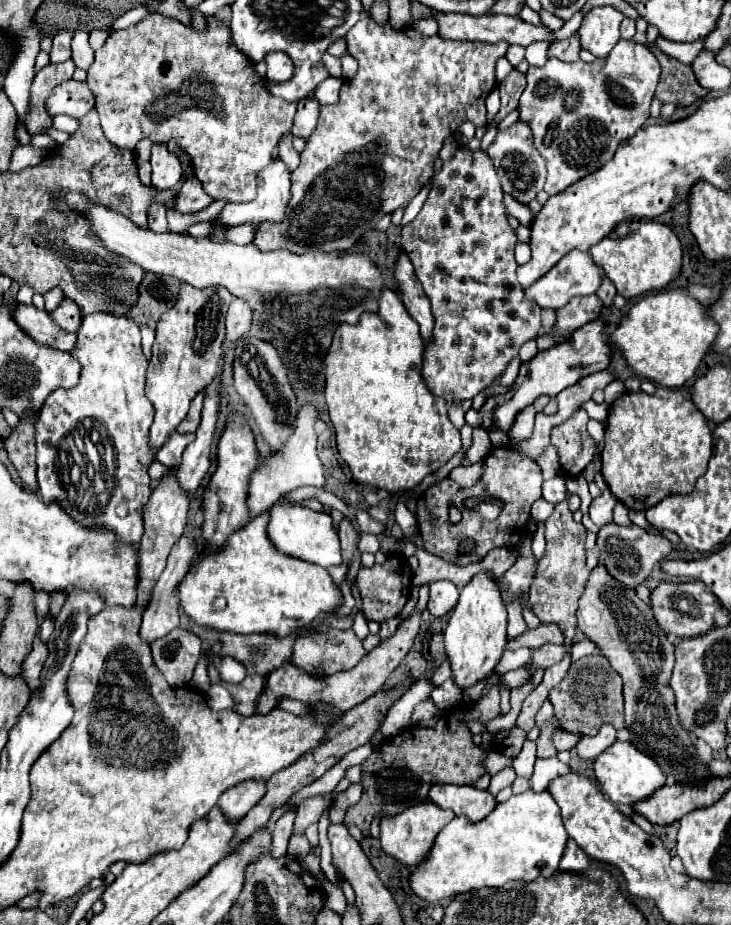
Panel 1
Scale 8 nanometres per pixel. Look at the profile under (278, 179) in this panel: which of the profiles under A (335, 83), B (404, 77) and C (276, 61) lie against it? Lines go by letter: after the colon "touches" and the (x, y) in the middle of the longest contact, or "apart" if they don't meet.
A: apart
B: touches (286, 205)
C: apart

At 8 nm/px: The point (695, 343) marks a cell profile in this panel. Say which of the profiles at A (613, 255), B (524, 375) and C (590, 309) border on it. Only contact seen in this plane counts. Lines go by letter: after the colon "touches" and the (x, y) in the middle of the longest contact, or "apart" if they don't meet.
A: touches (651, 292)
B: touches (610, 342)
C: apart

